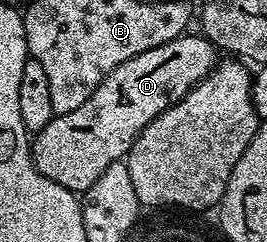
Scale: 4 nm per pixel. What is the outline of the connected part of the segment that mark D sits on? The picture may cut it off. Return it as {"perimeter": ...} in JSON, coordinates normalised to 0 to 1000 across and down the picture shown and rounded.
{"perimeter":[[[689,145],[633,178],[603,178],[603,194],[573,194],[558,211],[528,211],[528,227],[498,227],[498,244],[468,244],[423,293],[393,310],[393,326],[288,459],[225,467],[195,483],[187,508],[150,550],[127,554],[116,583],[116,669],[184,740],[228,756],[228,773],[266,785],[285,806],[322,802],[348,756],[386,719],[408,674],[472,653],[491,595],[521,566],[524,541],[588,475],[603,475],[637,434],[655,434],[727,360],[753,322],[790,298],[813,252],[813,207],[790,165],[757,145]]]}

